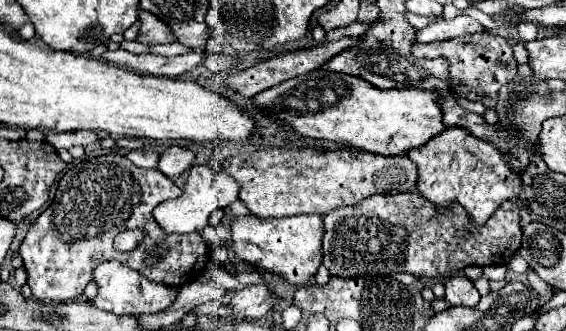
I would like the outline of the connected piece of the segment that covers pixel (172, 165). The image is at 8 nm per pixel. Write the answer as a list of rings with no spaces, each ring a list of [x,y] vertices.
[[[170,146],[166,152],[160,154],[158,170],[164,172],[164,176],[176,180],[192,162],[194,162],[194,152],[178,146]]]

